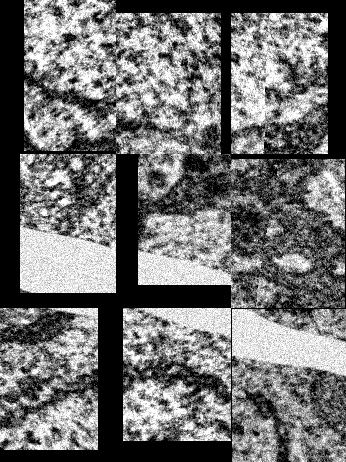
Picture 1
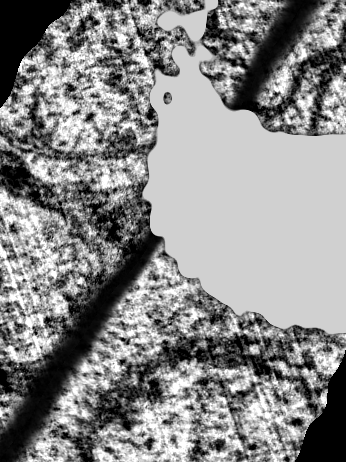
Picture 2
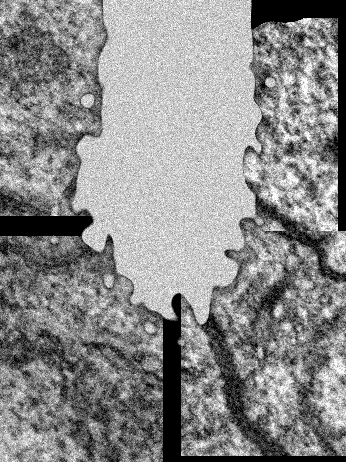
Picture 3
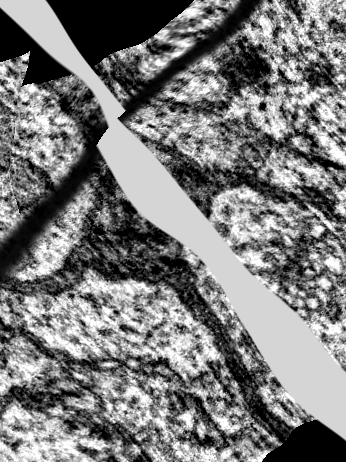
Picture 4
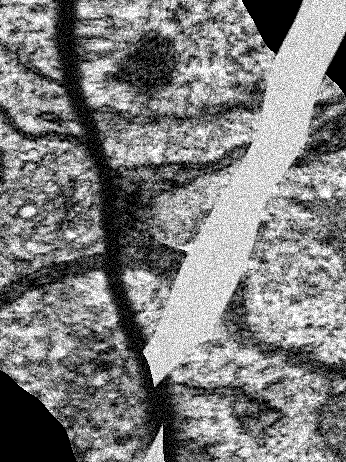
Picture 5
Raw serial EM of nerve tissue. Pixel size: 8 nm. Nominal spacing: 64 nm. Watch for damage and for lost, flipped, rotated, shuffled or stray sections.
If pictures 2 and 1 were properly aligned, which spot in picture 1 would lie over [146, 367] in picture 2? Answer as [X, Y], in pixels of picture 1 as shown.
[202, 392]

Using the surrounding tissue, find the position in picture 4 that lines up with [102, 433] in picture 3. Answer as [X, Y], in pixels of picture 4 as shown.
[153, 444]

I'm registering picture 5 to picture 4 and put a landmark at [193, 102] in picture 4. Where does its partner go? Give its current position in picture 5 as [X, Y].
[168, 114]

